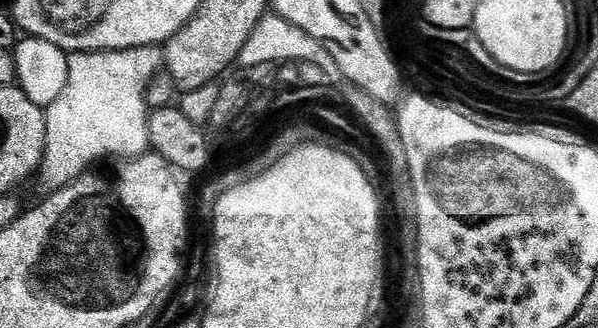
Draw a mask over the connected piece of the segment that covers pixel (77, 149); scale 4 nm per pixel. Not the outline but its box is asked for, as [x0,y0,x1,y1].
[39,47,165,190]

